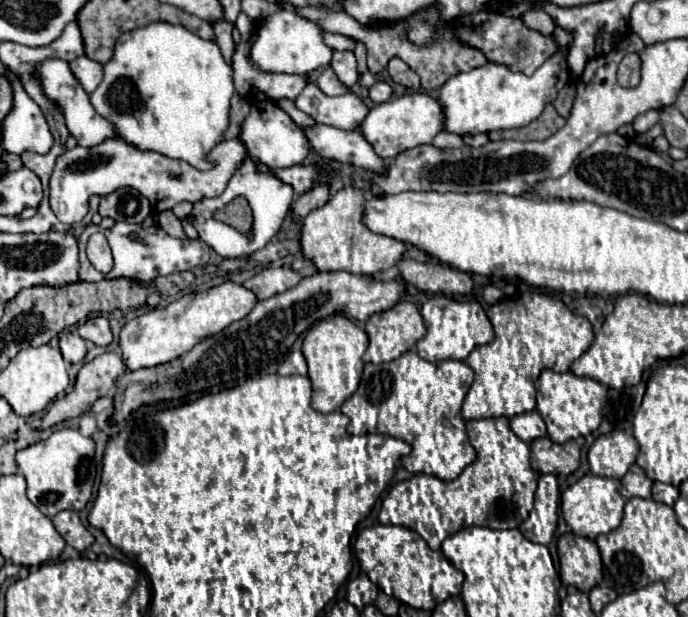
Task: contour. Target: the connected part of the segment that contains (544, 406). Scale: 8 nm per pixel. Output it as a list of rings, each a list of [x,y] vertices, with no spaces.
[[[544,369],[538,379],[538,395],[536,395],[536,409],[544,417],[548,427],[548,437],[556,443],[564,443],[568,439],[586,437],[598,429],[602,421],[602,407],[607,402],[608,387],[590,379],[578,377],[572,371],[556,373],[552,369]]]

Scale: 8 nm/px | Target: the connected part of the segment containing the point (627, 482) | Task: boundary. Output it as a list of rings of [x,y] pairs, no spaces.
[[[634,463],[634,465],[628,469],[628,473],[624,475],[622,485],[624,485],[624,489],[628,491],[628,495],[632,495],[632,497],[644,497],[644,499],[650,497],[652,481],[646,477],[646,473],[644,473],[636,463]]]

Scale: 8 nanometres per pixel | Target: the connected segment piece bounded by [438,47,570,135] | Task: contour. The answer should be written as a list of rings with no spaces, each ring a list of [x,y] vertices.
[[[560,47],[530,77],[526,77],[524,73],[514,73],[506,65],[488,61],[486,65],[476,67],[468,73],[458,73],[444,83],[444,89],[440,89],[438,95],[438,101],[444,105],[446,113],[444,127],[456,135],[476,135],[490,133],[494,129],[524,127],[530,121],[538,119],[548,103],[554,103],[568,79],[570,71],[566,63],[566,49]]]

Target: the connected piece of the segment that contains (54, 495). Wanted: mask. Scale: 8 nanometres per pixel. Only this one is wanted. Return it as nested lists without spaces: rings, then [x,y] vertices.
[[[64,427],[60,431],[54,431],[48,439],[20,449],[16,453],[16,463],[28,481],[28,499],[46,517],[54,517],[64,509],[80,511],[92,497],[96,479],[94,441],[90,437],[84,437],[78,429]]]

